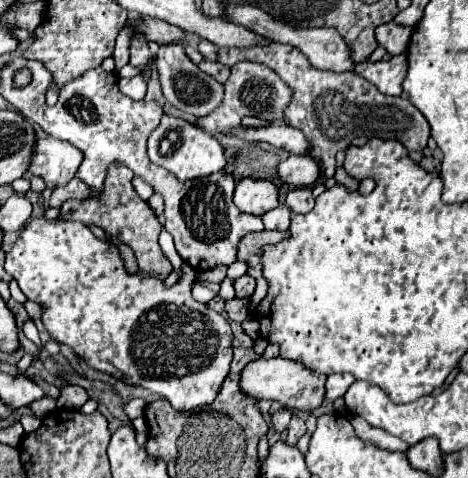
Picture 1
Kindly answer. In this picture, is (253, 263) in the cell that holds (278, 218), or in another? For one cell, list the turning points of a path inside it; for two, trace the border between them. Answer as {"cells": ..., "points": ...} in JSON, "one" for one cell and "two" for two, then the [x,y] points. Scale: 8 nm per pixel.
{"cells":"two","points":[[265,229],[282,232],[288,231]]}

